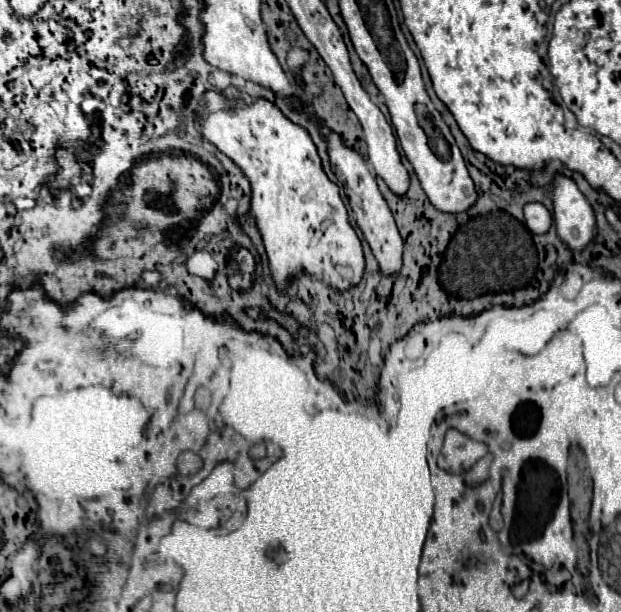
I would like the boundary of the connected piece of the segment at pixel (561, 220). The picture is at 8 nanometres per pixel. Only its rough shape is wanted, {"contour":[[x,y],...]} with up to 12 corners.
{"contour":[[554,181],[558,237],[572,251],[594,239],[596,217],[576,183]]}

